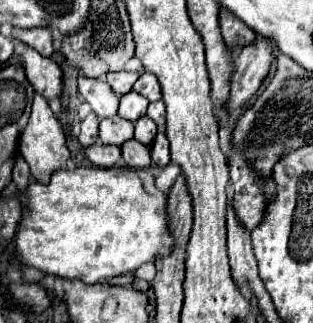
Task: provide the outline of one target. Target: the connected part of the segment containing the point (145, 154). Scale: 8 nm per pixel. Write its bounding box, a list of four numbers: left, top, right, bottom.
[121,138,151,168]

